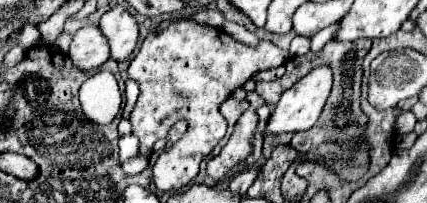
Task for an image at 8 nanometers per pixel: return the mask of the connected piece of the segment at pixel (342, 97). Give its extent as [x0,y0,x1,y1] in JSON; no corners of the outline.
[255,38,371,182]

